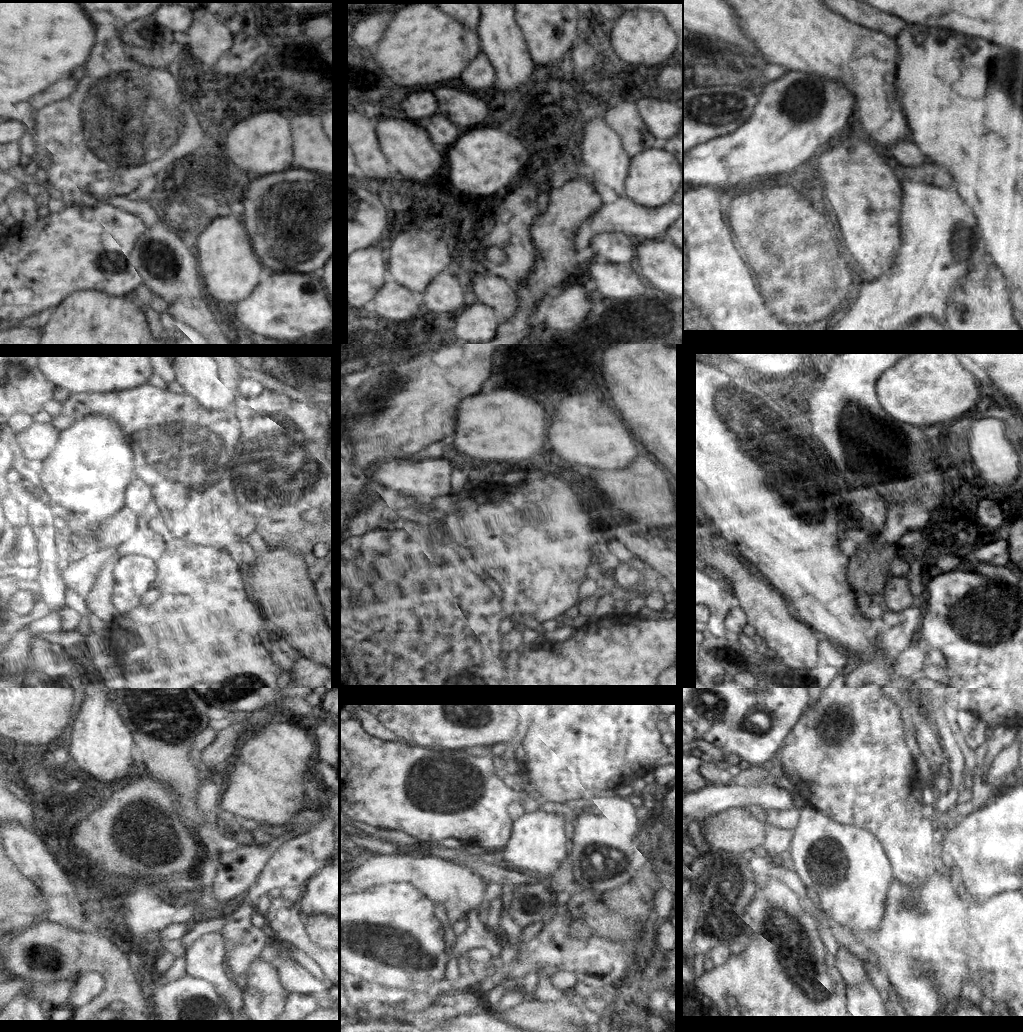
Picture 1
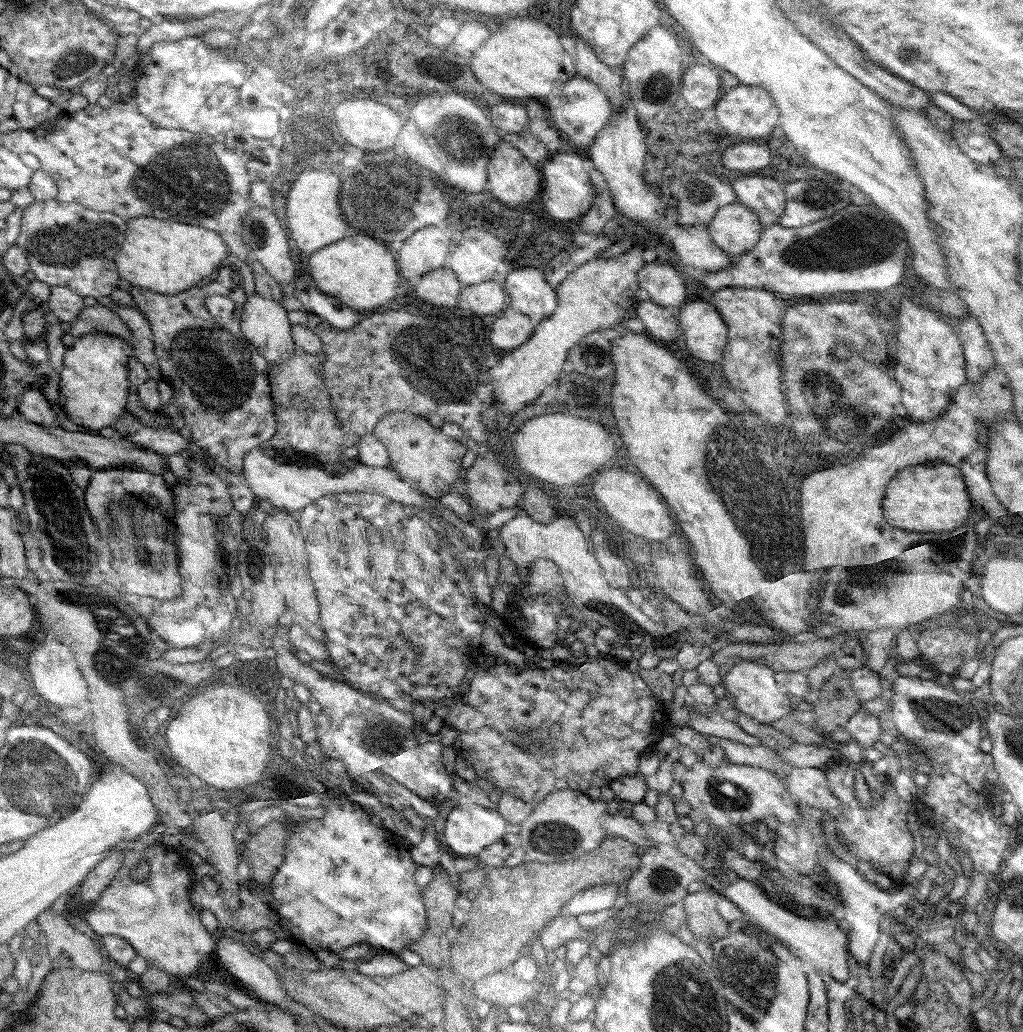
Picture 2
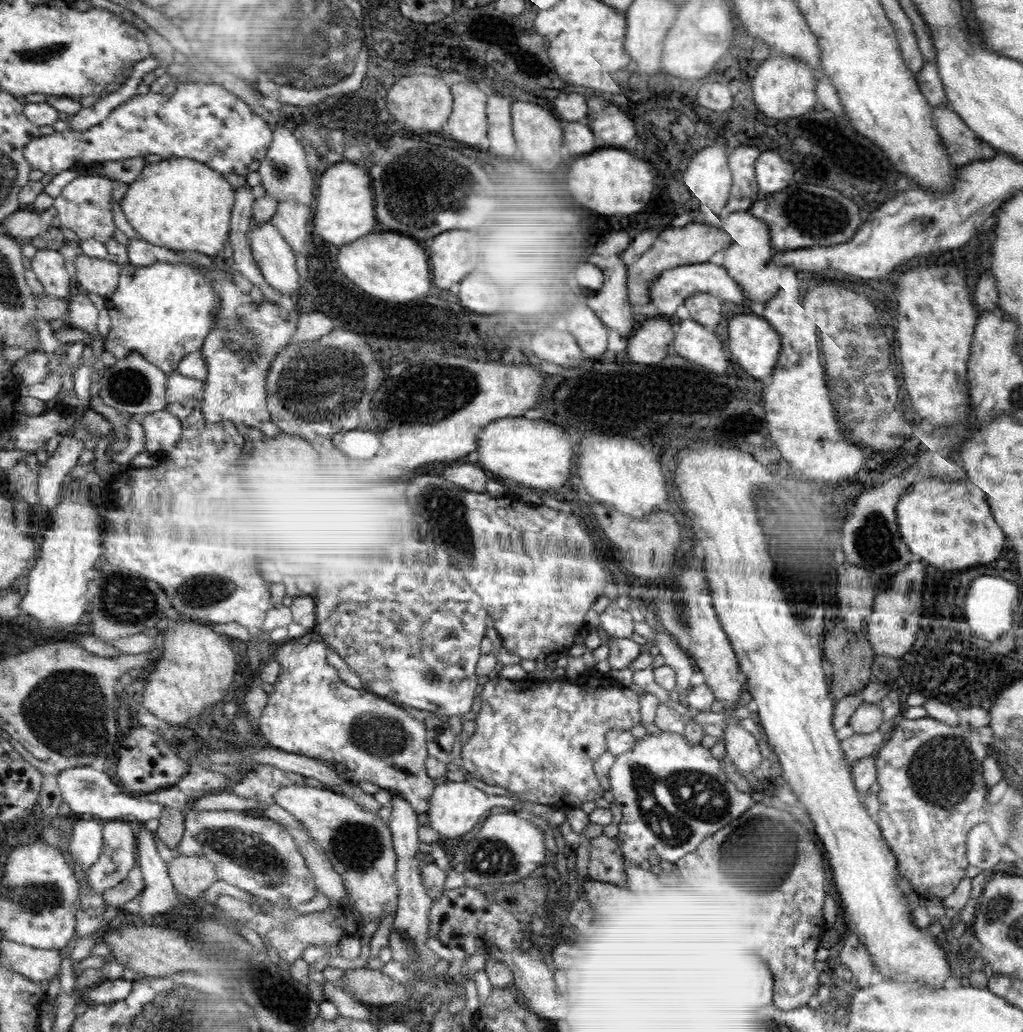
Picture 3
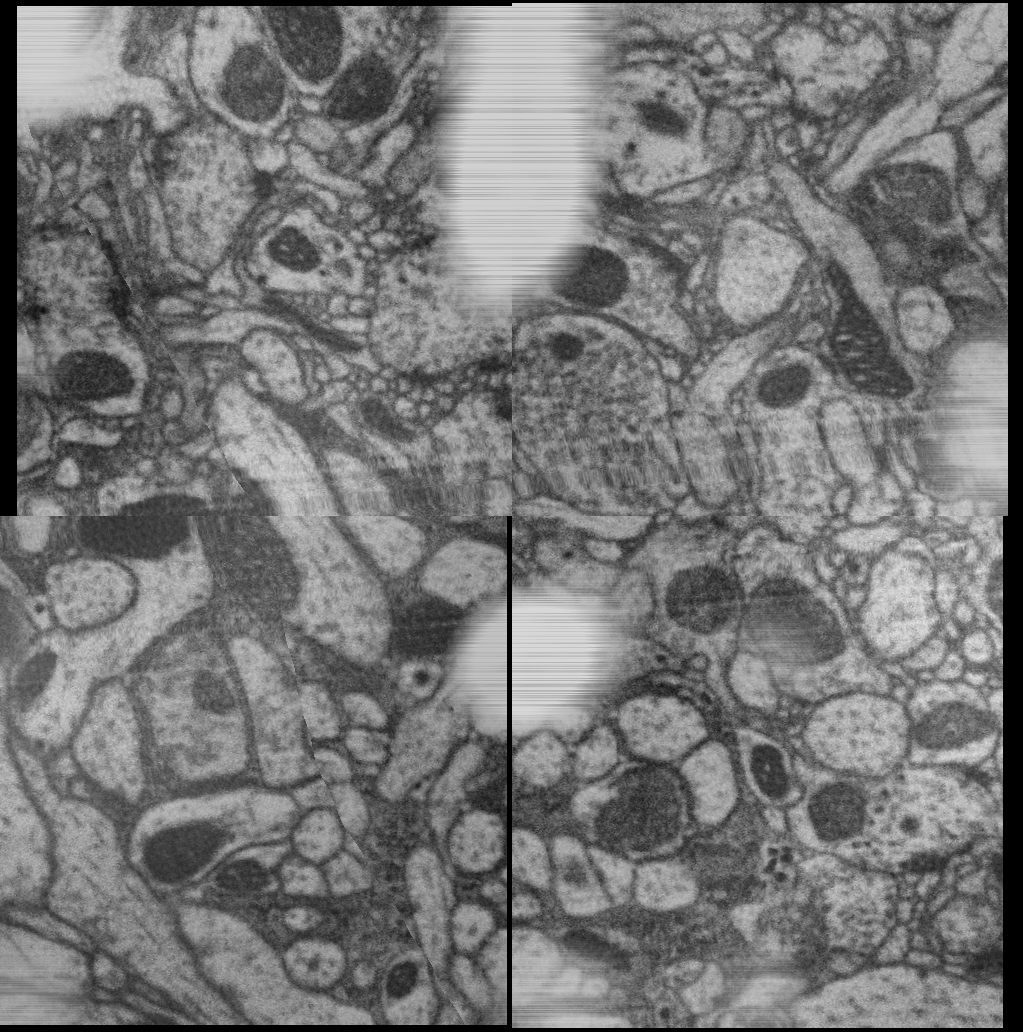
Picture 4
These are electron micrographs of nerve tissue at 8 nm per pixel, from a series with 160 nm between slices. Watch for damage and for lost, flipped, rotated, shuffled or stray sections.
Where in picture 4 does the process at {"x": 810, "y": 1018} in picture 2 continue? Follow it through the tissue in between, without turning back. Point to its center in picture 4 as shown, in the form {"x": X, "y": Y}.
{"x": 209, "y": 189}

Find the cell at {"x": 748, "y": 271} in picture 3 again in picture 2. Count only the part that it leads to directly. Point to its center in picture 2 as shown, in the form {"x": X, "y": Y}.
{"x": 736, "y": 229}

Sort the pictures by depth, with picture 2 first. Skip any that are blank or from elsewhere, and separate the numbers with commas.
2, 4, 1, 3

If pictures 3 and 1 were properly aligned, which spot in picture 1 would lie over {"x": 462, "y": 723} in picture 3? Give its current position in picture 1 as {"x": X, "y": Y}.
{"x": 519, "y": 748}

